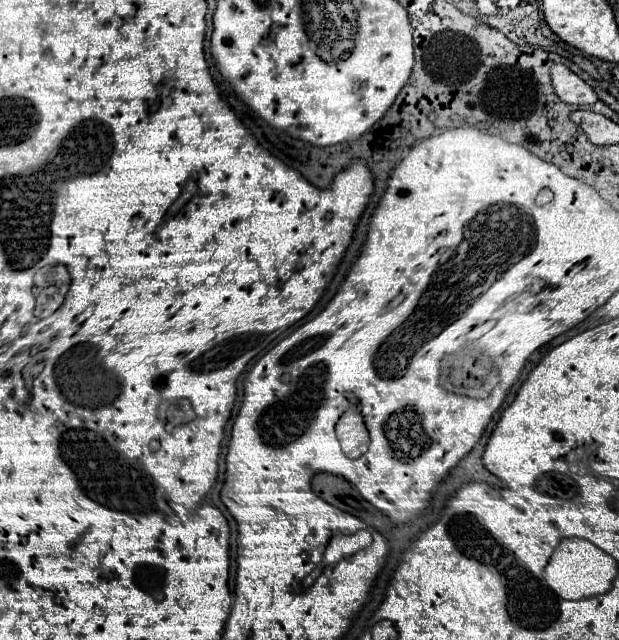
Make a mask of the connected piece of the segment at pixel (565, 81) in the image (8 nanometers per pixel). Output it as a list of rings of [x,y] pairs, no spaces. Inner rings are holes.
[[[553,65],[551,79],[559,99],[569,105],[591,105],[597,101],[597,93],[565,65]]]

